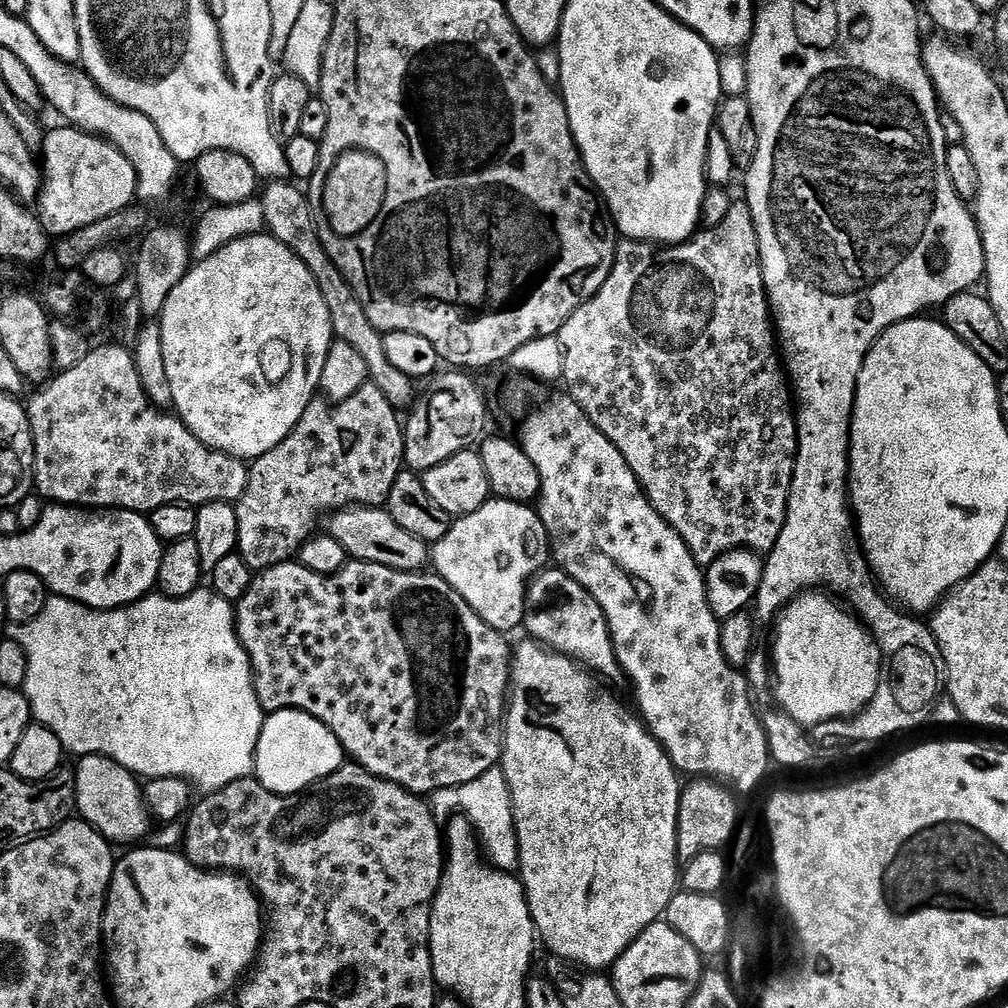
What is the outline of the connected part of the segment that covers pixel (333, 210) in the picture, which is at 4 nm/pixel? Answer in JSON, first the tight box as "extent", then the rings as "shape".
{"extent":[323,150,388,236],"shape":[[[353,150],[335,157],[332,169],[324,180],[324,217],[323,219],[339,236],[353,236],[374,218],[378,218],[378,210],[386,202],[386,186],[388,175],[386,166],[378,157],[369,152]]]}

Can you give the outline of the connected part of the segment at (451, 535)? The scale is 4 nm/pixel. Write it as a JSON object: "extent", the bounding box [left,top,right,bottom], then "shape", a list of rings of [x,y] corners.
{"extent":[431,498,549,634],"shape":[[[490,498],[474,514],[459,517],[452,528],[431,549],[432,560],[436,563],[435,575],[442,577],[494,630],[511,634],[524,623],[524,609],[528,599],[528,585],[532,577],[549,563],[548,528],[544,520],[535,512],[535,507],[499,498]]]}

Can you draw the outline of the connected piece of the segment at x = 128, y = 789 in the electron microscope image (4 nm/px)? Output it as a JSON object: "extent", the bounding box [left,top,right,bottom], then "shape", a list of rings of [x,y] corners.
{"extent":[75,756,146,846],"shape":[[[81,756],[75,763],[76,806],[79,815],[97,828],[113,845],[132,846],[143,841],[146,836],[146,805],[141,781],[118,762],[105,756]]]}

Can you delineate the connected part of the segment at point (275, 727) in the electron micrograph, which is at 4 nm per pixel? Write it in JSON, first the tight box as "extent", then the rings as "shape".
{"extent":[254,708,345,796],"shape":[[[293,708],[265,715],[256,747],[254,776],[266,790],[279,796],[299,796],[345,763],[344,747],[318,718]]]}

